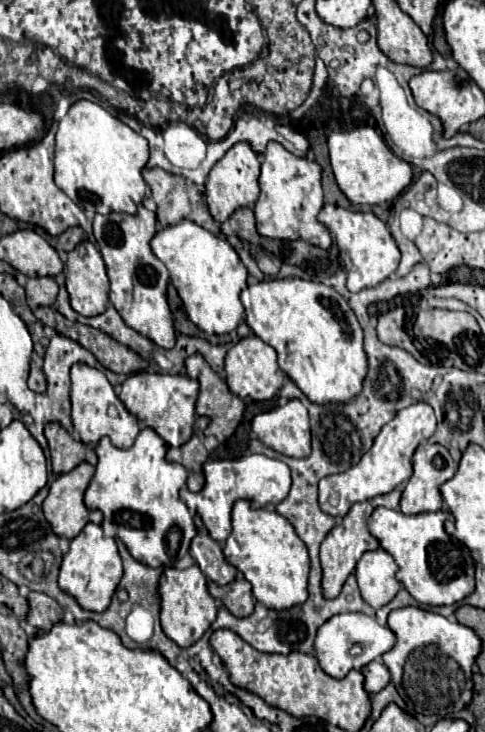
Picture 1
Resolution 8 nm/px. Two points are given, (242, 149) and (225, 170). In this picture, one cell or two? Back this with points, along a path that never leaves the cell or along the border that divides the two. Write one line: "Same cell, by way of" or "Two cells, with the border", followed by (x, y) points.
Same cell, by way of (228, 171)

